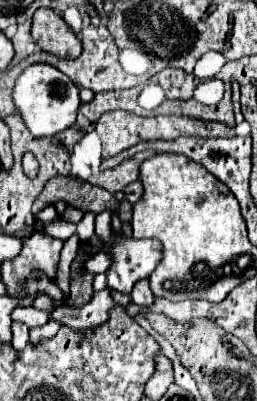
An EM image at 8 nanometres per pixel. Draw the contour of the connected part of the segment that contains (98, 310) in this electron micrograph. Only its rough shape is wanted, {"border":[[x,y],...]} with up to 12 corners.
{"border":[[109,289],[81,307],[57,307],[51,319],[89,329],[107,321],[113,307]]}

